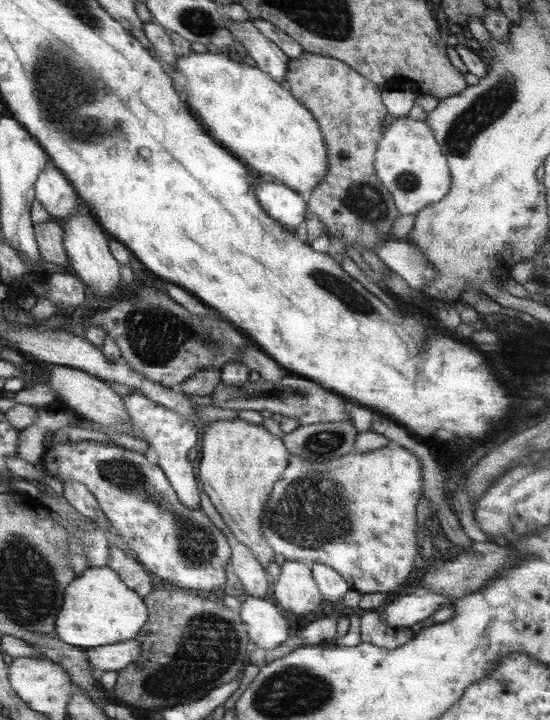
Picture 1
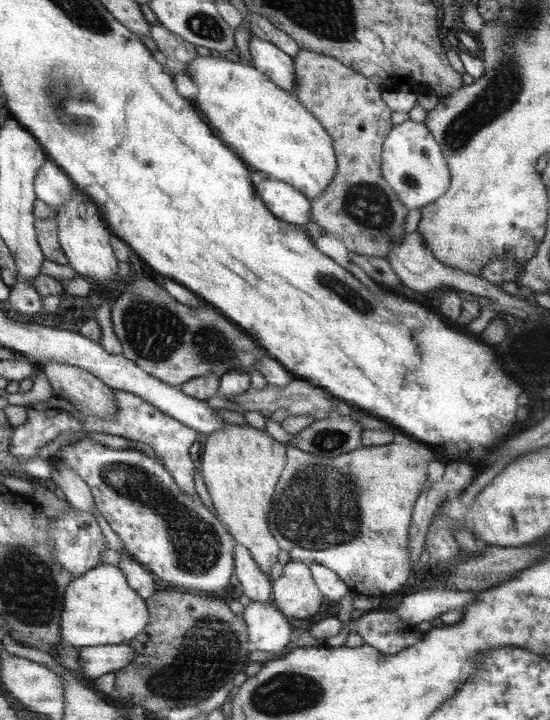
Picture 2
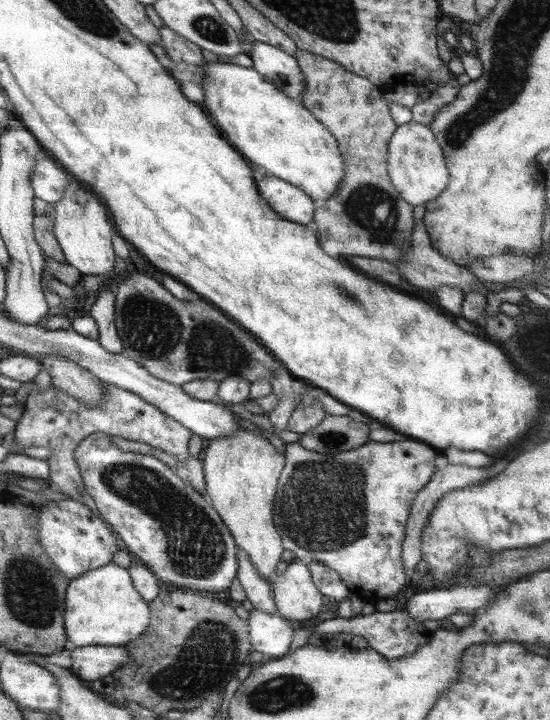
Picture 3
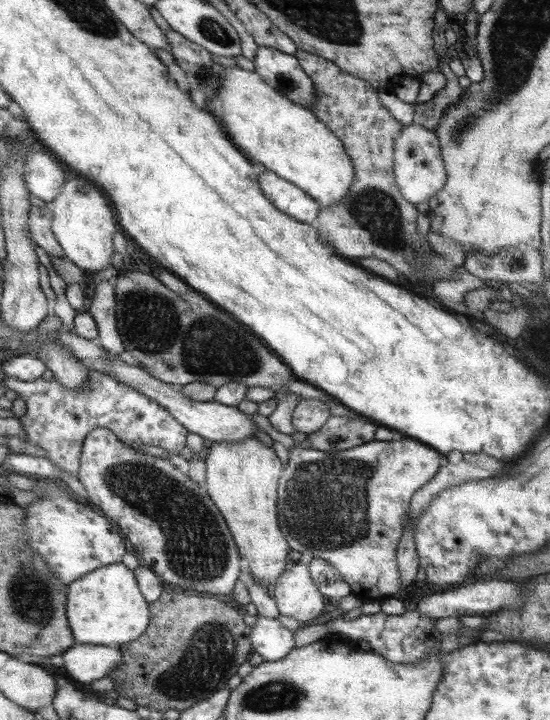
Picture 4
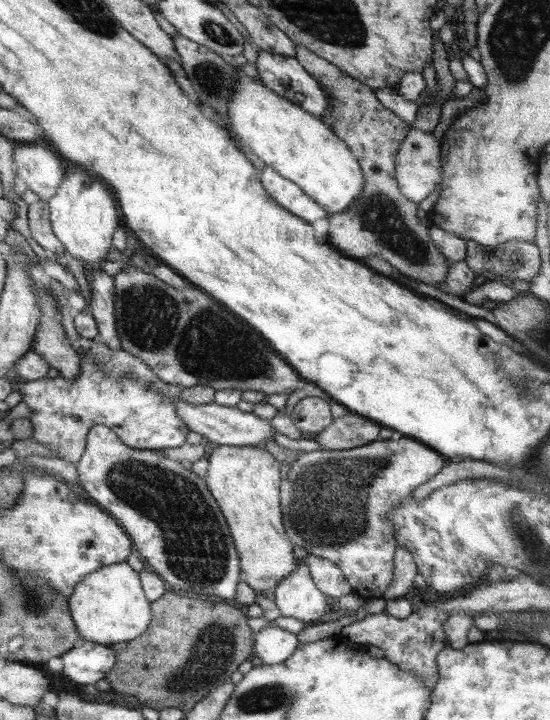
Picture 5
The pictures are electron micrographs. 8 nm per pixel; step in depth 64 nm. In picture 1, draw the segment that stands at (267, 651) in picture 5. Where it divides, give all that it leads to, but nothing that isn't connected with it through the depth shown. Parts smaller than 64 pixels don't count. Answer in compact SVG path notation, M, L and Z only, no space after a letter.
M248 595L239 611L250 626L251 643L258 648L278 648L288 638L288 620L272 602Z

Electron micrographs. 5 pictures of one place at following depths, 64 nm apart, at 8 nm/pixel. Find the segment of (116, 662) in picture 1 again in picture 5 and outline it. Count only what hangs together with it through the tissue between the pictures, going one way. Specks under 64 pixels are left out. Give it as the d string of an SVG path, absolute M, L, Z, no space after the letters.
M82 641L76 647L65 652L61 657L62 663L64 663L64 670L62 670L61 674L68 678L68 680L79 685L96 685L115 666L115 654L114 648L97 644L96 642Z

